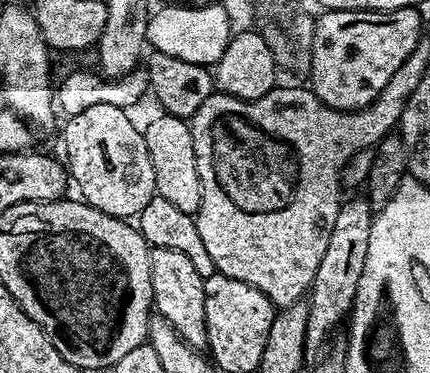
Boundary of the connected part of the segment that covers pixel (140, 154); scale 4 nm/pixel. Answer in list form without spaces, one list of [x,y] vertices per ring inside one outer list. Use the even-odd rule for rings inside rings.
[[[99,104],[64,121],[64,159],[72,183],[81,191],[80,199],[103,214],[122,218],[137,217],[157,190],[144,131],[136,128],[129,116],[124,108]]]

